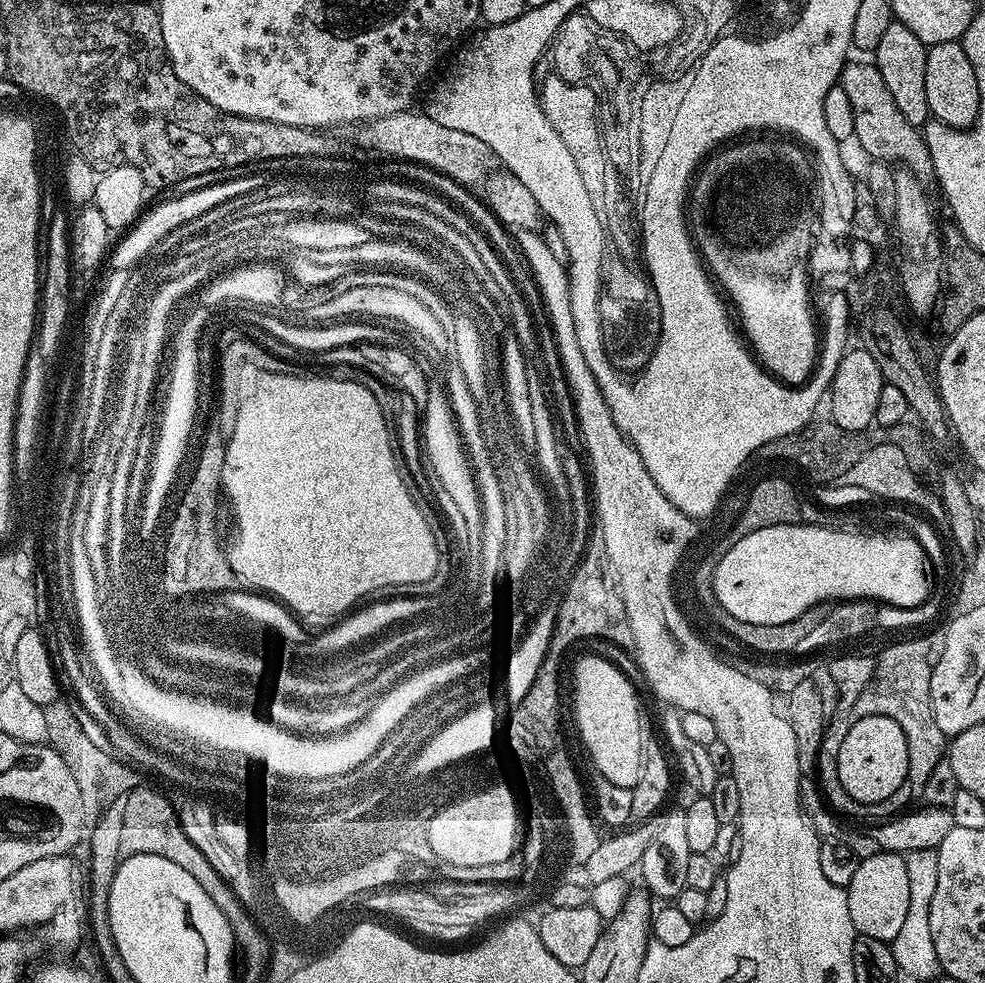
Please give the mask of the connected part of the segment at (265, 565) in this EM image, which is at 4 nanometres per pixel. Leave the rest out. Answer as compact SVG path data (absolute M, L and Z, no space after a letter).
M271 372L246 378L239 393L237 421L234 422L232 436L227 439L227 445L222 452L224 465L220 478L223 495L228 495L228 504L232 507L233 518L236 519L236 537L229 544L227 541L226 551L237 581L244 583L245 580L249 589L259 590L279 600L305 621L331 621L347 613L356 604L355 600L367 592L376 592L379 588L400 588L403 584L404 587L411 586L414 582L426 582L435 577L436 572L442 568L442 549L435 545L434 534L426 518L418 514L418 506L414 506L410 494L406 494L406 486L402 486L402 478L398 478L394 454L390 454L390 438L386 418L382 418L382 406L378 406L378 398L374 398L374 394L366 390L366 386L358 382L335 380L331 374L296 377Z

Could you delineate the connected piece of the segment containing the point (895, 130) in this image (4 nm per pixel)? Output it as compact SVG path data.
M864 58L849 59L842 71L838 86L850 98L850 110L854 110L854 136L861 143L861 148L868 152L873 161L897 160L897 165L903 166L909 172L914 172L920 178L932 172L930 150L926 146L923 135L906 118L902 118L898 106L894 102L890 90L886 90L886 82L882 82L882 74L878 74L875 63Z

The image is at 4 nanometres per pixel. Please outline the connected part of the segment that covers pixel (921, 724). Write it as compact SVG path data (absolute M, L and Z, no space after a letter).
M936 632L936 634L928 634L920 638L902 640L886 647L882 652L879 651L877 653L879 664L874 679L860 692L859 696L849 703L853 709L852 718L868 715L868 712L871 712L872 715L892 717L902 725L903 733L906 734L907 744L908 778L906 786L914 796L920 794L927 779L930 778L934 768L945 757L947 751L948 738L942 734L942 730L938 729L938 724L934 721L933 710L930 706L930 675L933 674L933 666L938 658L941 657L943 649L943 633Z

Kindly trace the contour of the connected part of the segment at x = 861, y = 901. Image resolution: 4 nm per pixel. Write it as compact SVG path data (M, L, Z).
M876 850L873 853L873 856L865 855L861 859L858 870L854 870L854 878L850 878L846 889L850 922L854 922L854 930L861 936L891 942L898 938L910 910L908 861L899 852Z

